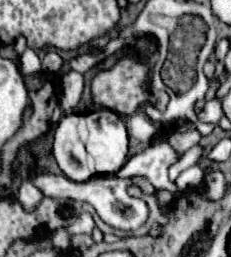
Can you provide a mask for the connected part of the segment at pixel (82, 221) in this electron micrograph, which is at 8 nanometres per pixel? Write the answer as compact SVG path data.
M88 212L80 214L80 218L76 218L76 222L72 222L72 226L66 226L70 230L70 234L92 234L94 230L94 220Z

